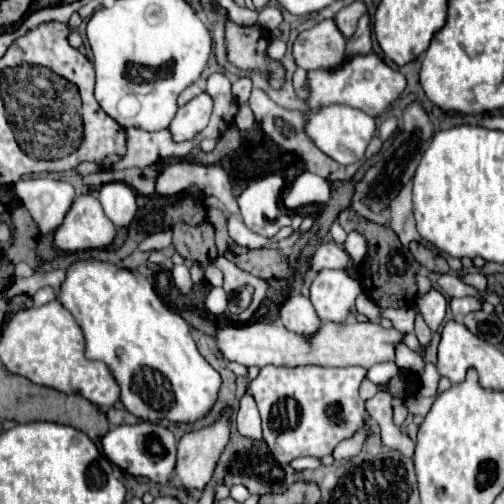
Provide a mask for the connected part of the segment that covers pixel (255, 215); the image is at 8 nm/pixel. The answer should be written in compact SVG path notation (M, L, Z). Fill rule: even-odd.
M266 175L252 181L238 197L242 219L252 231L274 237L282 227L290 225L290 217L280 211L280 191L284 179L280 175Z

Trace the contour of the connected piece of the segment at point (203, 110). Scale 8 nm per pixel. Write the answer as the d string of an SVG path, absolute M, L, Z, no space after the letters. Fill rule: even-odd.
M202 91L198 97L194 97L184 107L180 107L170 123L174 141L188 141L196 133L200 133L208 125L212 105L214 105L212 97L206 91Z

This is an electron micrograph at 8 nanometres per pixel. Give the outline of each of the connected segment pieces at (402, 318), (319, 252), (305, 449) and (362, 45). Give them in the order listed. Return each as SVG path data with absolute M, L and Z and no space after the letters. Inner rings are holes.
M408 306L398 308L382 309L380 317L386 317L392 321L392 325L402 331L402 333L410 333L414 331L414 309Z
M320 243L310 257L310 269L322 271L322 269L346 269L348 253L336 245L336 243Z
M262 367L260 375L250 381L246 393L252 395L258 405L264 439L276 461L290 463L306 455L326 457L342 439L352 437L368 417L364 401L358 397L362 379L362 367Z
M362 15L356 33L348 39L346 43L346 59L360 55L360 53L368 53L372 49L372 27L370 27L370 17Z

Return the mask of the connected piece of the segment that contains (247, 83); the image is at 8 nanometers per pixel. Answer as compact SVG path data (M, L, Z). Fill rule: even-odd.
M249 77L239 78L232 84L232 95L238 105L248 102L252 88L253 84Z

